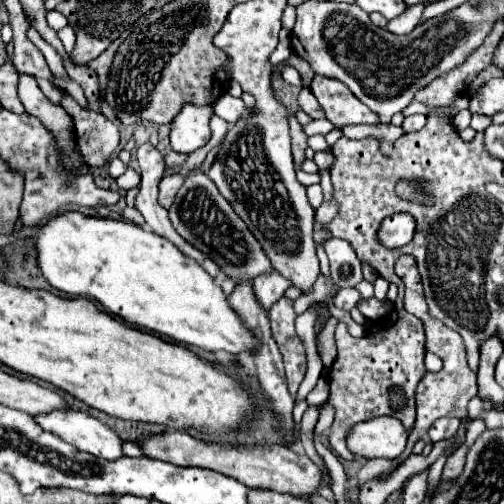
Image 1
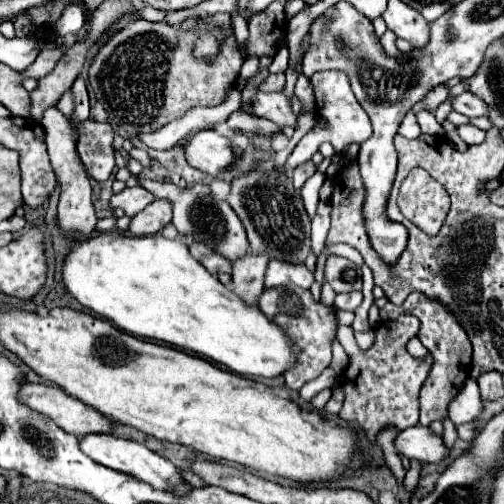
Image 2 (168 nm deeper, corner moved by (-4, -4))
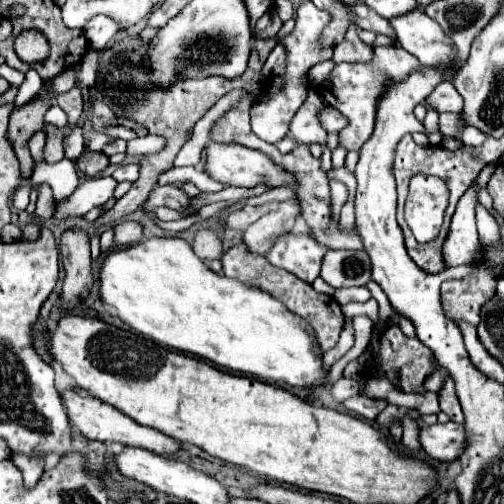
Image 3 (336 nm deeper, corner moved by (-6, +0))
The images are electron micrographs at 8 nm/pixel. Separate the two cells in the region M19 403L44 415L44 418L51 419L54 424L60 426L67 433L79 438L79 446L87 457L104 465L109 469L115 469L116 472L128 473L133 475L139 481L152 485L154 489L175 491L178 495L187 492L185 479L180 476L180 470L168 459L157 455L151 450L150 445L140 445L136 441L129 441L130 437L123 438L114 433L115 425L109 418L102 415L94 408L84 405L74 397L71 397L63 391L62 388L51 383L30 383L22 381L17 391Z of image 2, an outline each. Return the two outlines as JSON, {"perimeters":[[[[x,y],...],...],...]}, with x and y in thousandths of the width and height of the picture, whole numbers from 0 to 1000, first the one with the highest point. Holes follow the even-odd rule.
{"perimeters":[[[[44,756],[34,776],[34,790],[38,790],[38,800],[44,800],[44,804],[56,806],[79,823],[87,823],[87,829],[101,831],[107,841],[153,869],[163,869],[173,859],[226,859],[228,855],[228,843],[216,829],[187,813],[187,810],[167,804],[155,792],[135,784],[123,770],[101,760],[85,764]]],[[[173,859],[157,869],[157,885],[163,897],[190,919],[216,931],[228,931],[230,937],[264,942],[272,952],[302,962],[306,970],[347,974],[353,982],[371,976],[367,950],[357,944],[357,933],[349,923],[319,903],[312,903],[306,893],[300,893],[294,879],[278,883],[270,875],[256,875],[256,869],[254,865],[248,869],[242,863],[232,865],[230,859]]]]}

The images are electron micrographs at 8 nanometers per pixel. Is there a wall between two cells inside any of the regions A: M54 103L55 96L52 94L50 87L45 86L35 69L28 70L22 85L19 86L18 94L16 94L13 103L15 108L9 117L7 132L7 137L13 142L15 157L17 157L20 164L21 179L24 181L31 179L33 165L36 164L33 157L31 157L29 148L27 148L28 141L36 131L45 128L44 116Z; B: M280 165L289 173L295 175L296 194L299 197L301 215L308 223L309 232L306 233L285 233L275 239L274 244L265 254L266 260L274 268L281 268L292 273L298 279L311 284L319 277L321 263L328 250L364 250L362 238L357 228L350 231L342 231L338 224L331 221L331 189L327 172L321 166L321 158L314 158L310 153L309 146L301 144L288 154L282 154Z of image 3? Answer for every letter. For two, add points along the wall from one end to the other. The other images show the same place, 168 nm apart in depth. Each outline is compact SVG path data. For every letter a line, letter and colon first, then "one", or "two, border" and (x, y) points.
A: two, border (44, 85), (42, 92), (36, 98), (15, 108)
B: two, border (310, 231), (316, 240), (328, 249)

